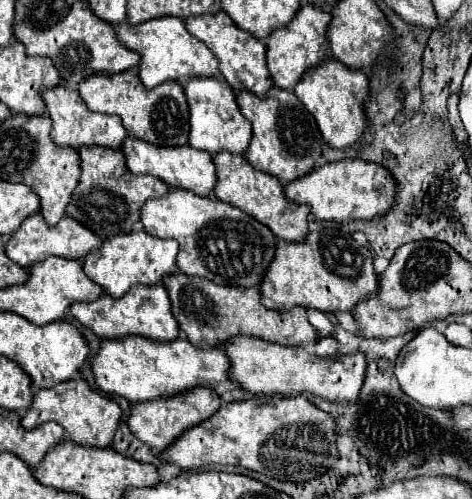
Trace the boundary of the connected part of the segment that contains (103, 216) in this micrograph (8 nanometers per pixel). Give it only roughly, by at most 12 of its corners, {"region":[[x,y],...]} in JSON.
{"region":[[81,146],[65,214],[99,238],[141,228],[141,202],[169,190],[119,150]]}

